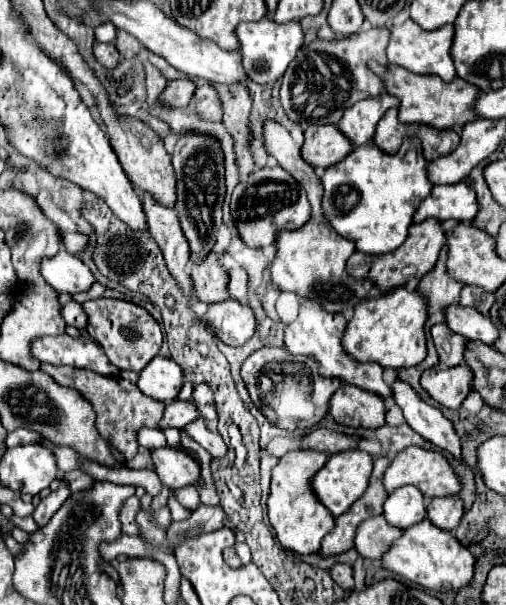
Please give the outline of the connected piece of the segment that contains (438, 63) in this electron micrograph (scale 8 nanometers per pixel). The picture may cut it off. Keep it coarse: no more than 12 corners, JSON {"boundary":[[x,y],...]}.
{"boundary":[[454,26],[390,28],[388,62],[414,74],[456,78]]}

